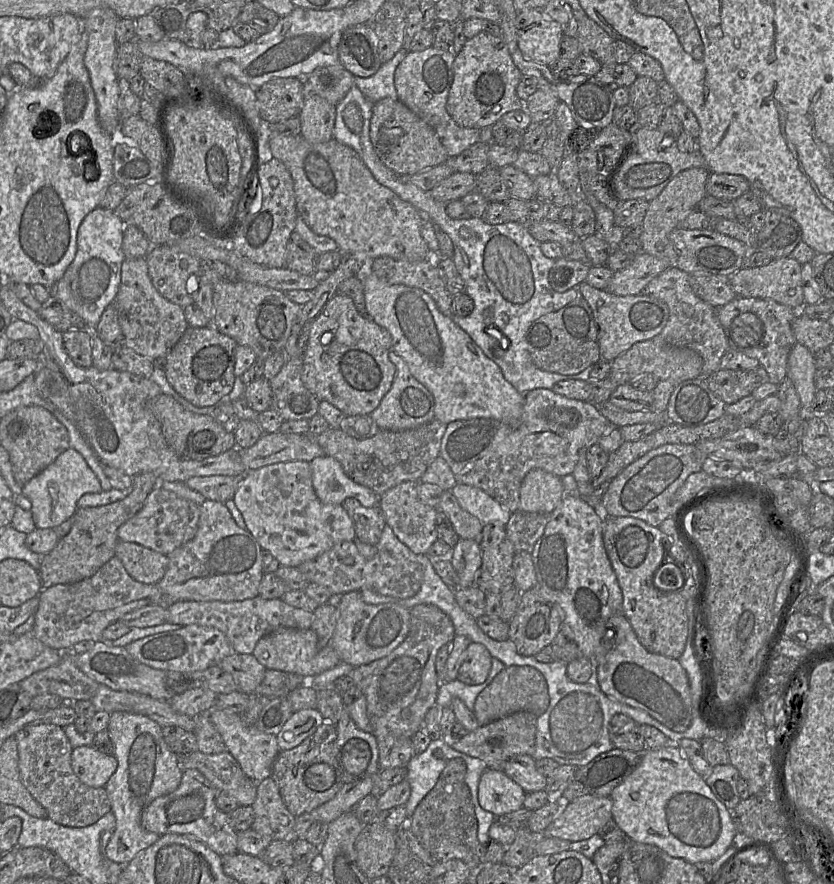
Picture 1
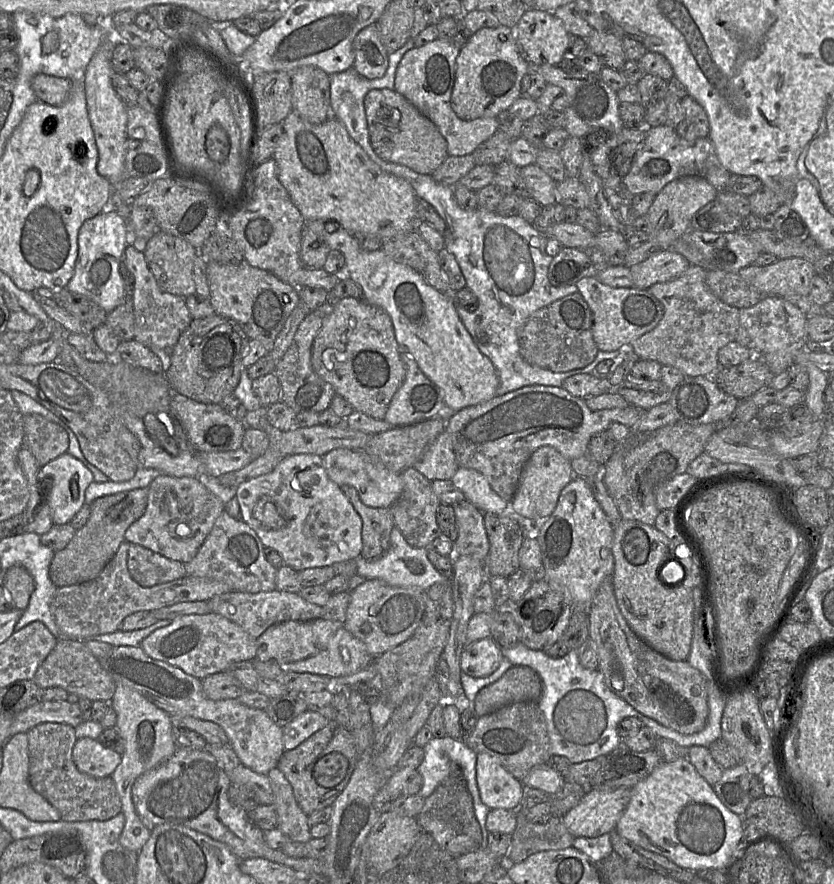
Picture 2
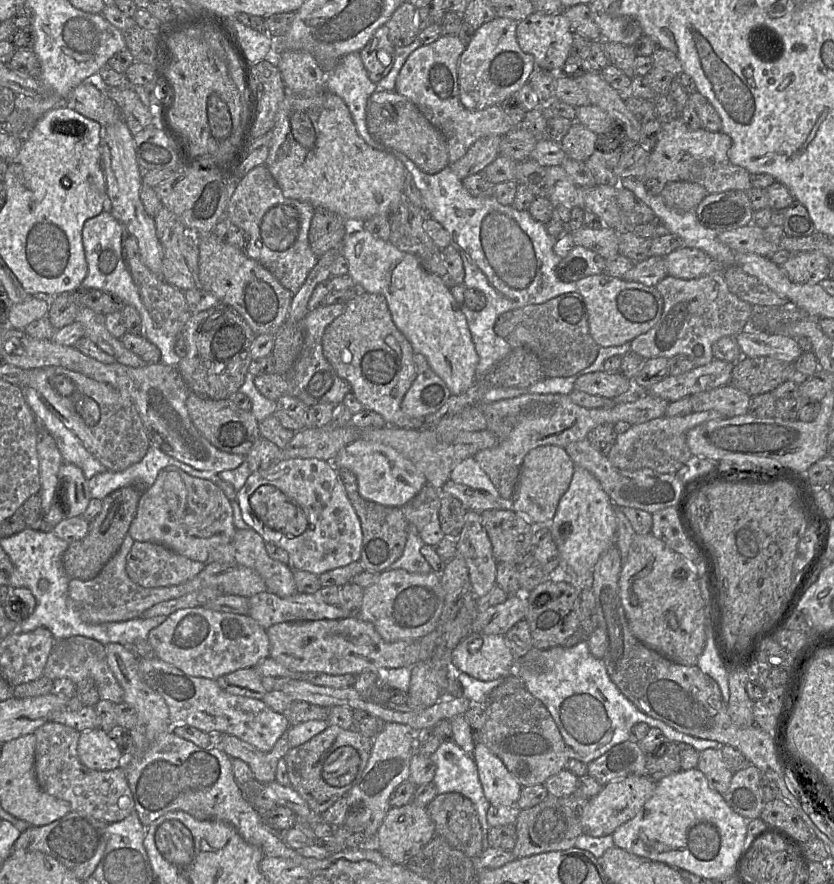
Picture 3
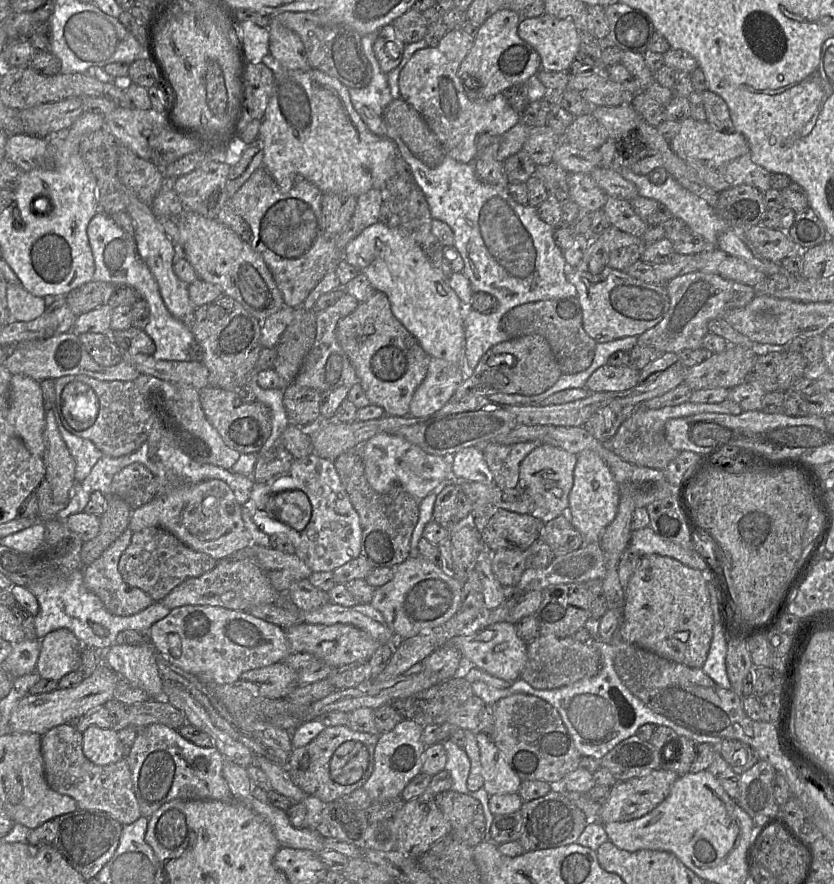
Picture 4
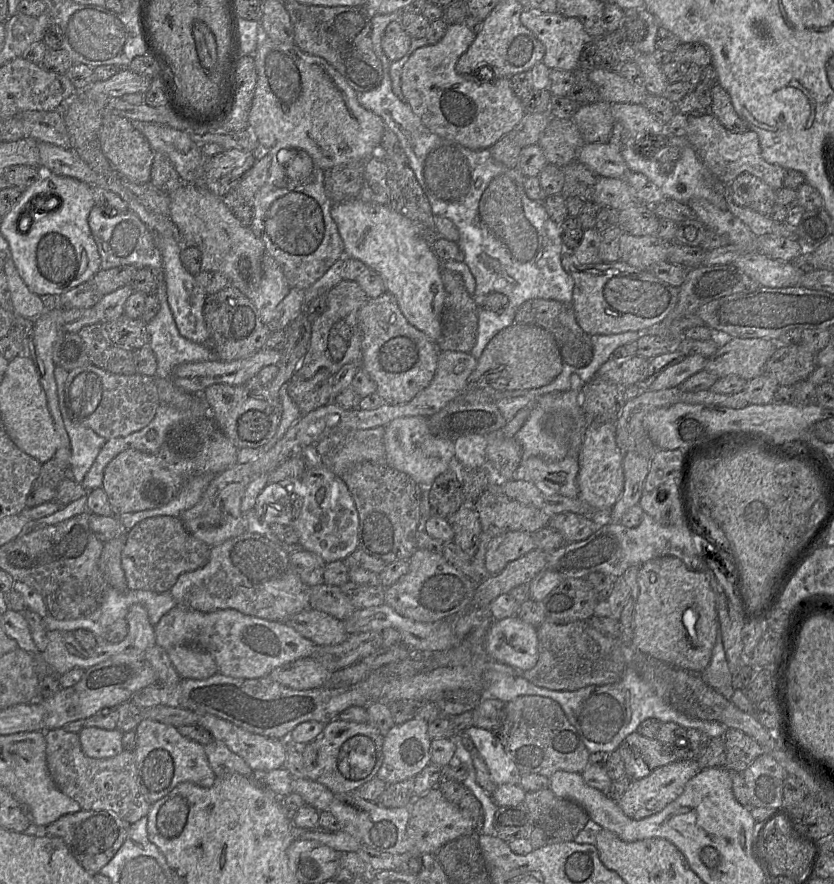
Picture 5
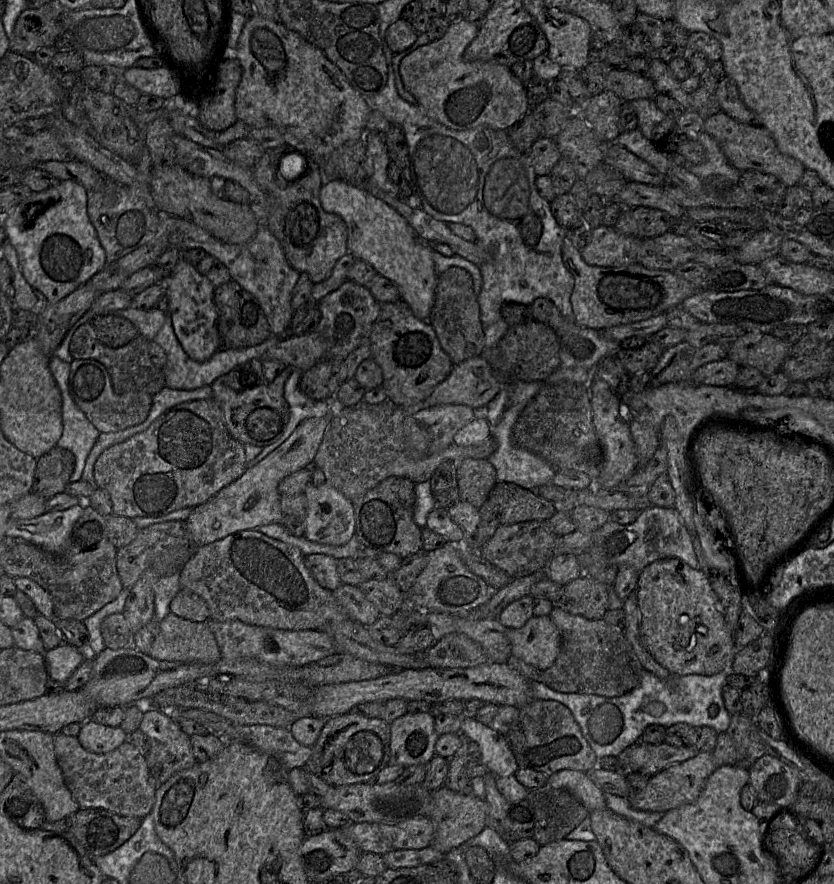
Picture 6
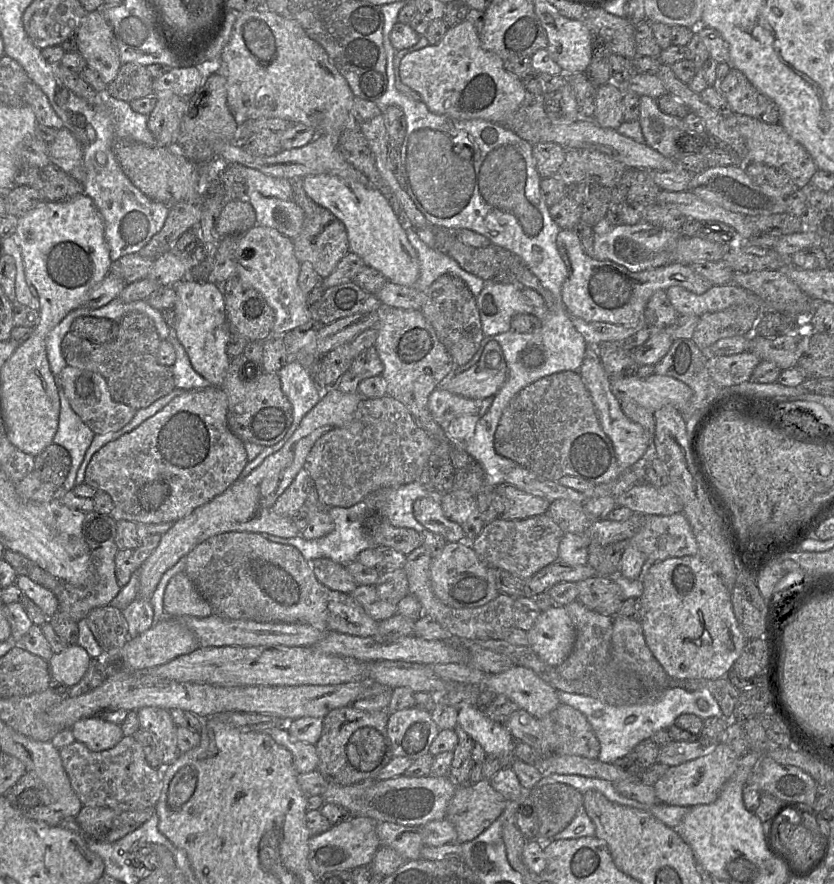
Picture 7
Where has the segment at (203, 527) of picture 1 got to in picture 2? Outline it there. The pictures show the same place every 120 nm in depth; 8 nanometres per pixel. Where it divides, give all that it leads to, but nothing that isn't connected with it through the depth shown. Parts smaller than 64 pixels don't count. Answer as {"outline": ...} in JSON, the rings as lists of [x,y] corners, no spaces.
{"outline":[[[226,510],[216,519],[195,557],[184,565],[186,576],[209,578],[226,584],[234,592],[258,593],[276,590],[277,568],[267,561],[260,538],[243,521],[229,516]]]}

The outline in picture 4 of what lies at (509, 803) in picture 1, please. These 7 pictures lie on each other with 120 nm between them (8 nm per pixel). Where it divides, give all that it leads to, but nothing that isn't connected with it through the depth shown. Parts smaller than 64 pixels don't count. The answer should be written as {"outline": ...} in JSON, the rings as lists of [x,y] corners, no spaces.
{"outline":[[[476,732],[475,737],[482,766],[483,788],[489,796],[517,793],[522,781],[508,765],[490,736]]]}

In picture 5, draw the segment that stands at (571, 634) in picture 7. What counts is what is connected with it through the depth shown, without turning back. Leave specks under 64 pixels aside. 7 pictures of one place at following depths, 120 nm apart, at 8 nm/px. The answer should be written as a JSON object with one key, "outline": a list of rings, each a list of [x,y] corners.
{"outline":[[[517,616],[494,621],[485,637],[484,649],[494,661],[520,673],[538,661],[537,628]]]}

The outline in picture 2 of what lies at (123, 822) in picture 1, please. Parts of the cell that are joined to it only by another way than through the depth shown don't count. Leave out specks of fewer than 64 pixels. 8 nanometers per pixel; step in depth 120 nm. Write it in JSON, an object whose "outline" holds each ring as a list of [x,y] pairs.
{"outline":[[[117,685],[114,697],[109,704],[117,715],[116,726],[113,728],[118,730],[125,744],[121,762],[111,775],[121,800],[121,812],[125,817],[125,825],[119,842],[124,848],[139,853],[149,840],[151,831],[144,827],[136,813],[132,801],[132,786],[137,778],[164,764],[175,753],[176,747],[172,736],[173,722],[171,716],[165,711],[140,693],[122,685]]]}

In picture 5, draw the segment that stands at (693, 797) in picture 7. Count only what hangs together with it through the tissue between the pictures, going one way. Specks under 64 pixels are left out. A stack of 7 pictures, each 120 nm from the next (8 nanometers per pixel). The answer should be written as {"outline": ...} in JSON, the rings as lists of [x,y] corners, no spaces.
{"outline":[[[677,760],[659,767],[648,776],[634,780],[617,804],[623,813],[633,820],[650,817],[673,802],[683,792],[686,783],[700,771],[697,760]]]}

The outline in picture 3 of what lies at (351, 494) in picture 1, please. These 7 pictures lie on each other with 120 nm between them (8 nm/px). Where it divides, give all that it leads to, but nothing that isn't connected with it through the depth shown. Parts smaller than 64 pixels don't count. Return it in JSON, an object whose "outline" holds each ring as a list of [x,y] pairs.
{"outline":[[[357,439],[342,448],[332,460],[336,469],[350,470],[357,478],[360,495],[371,502],[402,508],[427,485],[424,475],[394,448],[364,439]]]}

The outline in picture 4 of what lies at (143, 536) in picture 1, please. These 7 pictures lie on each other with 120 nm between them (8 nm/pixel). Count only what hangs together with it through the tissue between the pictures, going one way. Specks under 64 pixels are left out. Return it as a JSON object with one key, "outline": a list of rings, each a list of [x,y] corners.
{"outline":[[[210,479],[197,484],[174,485],[156,495],[143,506],[132,510],[129,528],[138,532],[148,527],[161,527],[185,545],[216,561],[230,558],[251,544],[242,519],[242,506],[230,487],[222,480]]]}

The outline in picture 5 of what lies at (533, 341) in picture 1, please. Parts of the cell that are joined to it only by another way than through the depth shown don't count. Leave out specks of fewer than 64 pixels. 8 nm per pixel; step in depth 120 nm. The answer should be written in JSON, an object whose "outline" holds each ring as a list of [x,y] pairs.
{"outline":[[[531,299],[517,308],[514,323],[534,325],[548,331],[554,338],[563,363],[576,368],[587,366],[593,358],[593,345],[591,336],[578,324],[572,303],[563,303],[556,300]]]}

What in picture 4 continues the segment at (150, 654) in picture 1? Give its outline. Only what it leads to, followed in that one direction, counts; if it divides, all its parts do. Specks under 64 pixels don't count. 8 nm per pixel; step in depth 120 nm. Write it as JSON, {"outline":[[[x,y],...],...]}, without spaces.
{"outline":[[[185,605],[174,608],[165,618],[151,626],[148,640],[156,652],[172,665],[194,676],[207,676],[218,685],[235,684],[242,673],[282,662],[291,653],[286,632],[279,626],[249,612],[218,606]]]}

